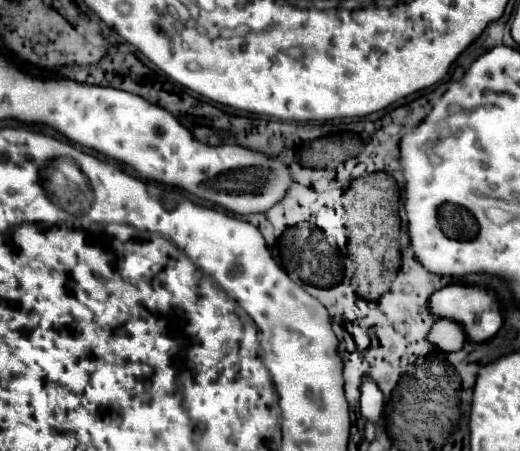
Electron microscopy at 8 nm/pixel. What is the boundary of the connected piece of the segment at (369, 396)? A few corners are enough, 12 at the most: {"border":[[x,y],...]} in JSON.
{"border":[[369,375],[361,377],[361,415],[377,423],[383,393]]}

